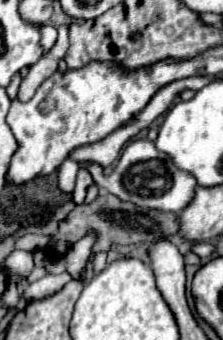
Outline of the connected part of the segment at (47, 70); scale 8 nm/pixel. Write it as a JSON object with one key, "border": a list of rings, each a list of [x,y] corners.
{"border":[[[60,26],[58,27],[56,46],[46,56],[42,56],[36,64],[32,64],[28,74],[22,78],[22,84],[18,90],[18,98],[21,102],[28,102],[34,96],[36,88],[58,70],[58,62],[64,58],[66,50],[68,50],[68,28]]]}

